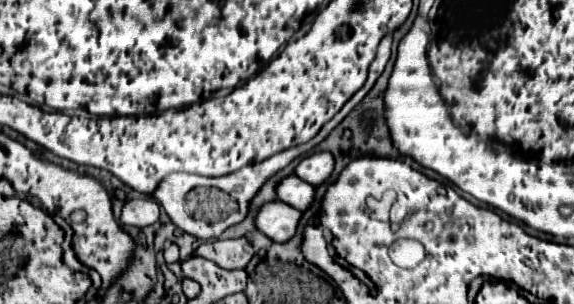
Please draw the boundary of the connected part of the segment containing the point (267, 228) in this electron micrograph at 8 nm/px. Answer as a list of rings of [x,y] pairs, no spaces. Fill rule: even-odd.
[[[269,201],[259,209],[255,217],[255,227],[269,239],[283,243],[295,235],[299,219],[301,211],[293,209],[291,205],[285,205],[283,201]]]

